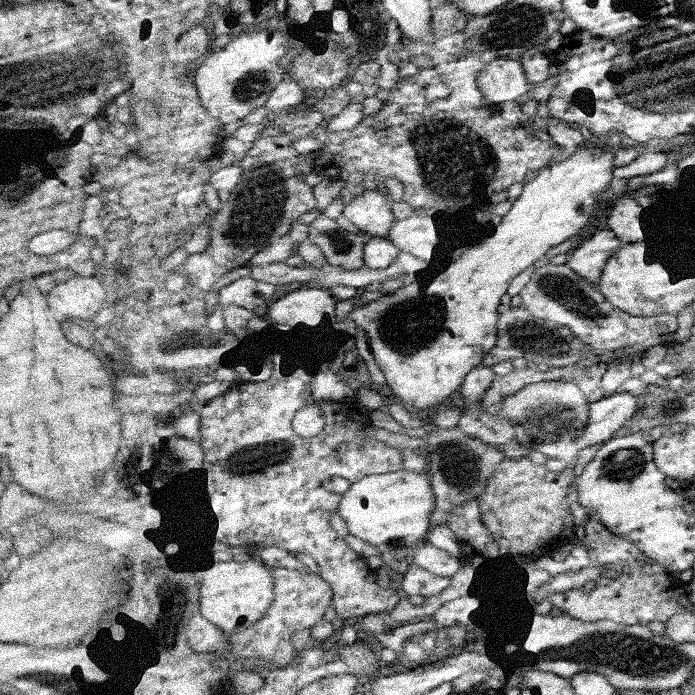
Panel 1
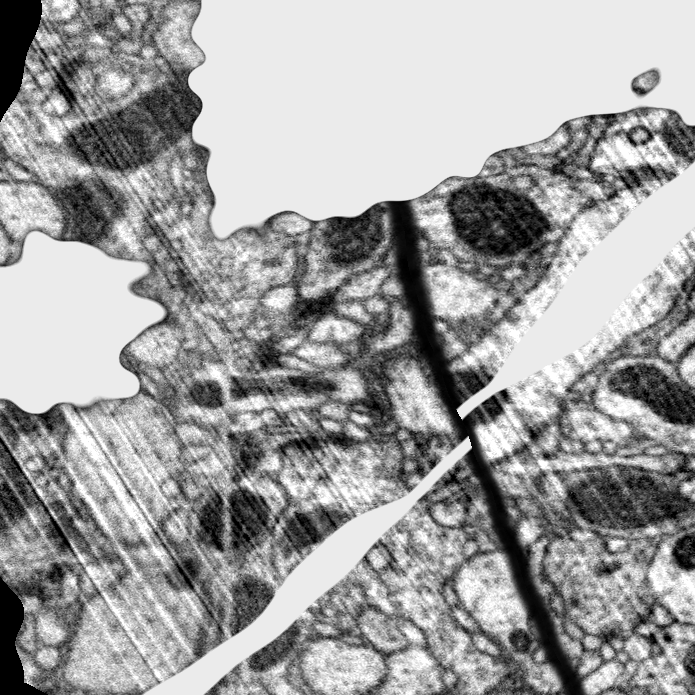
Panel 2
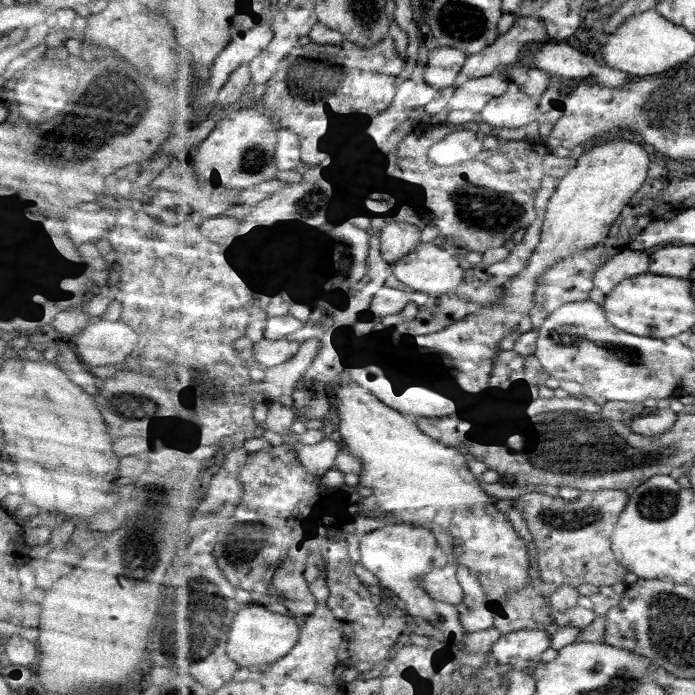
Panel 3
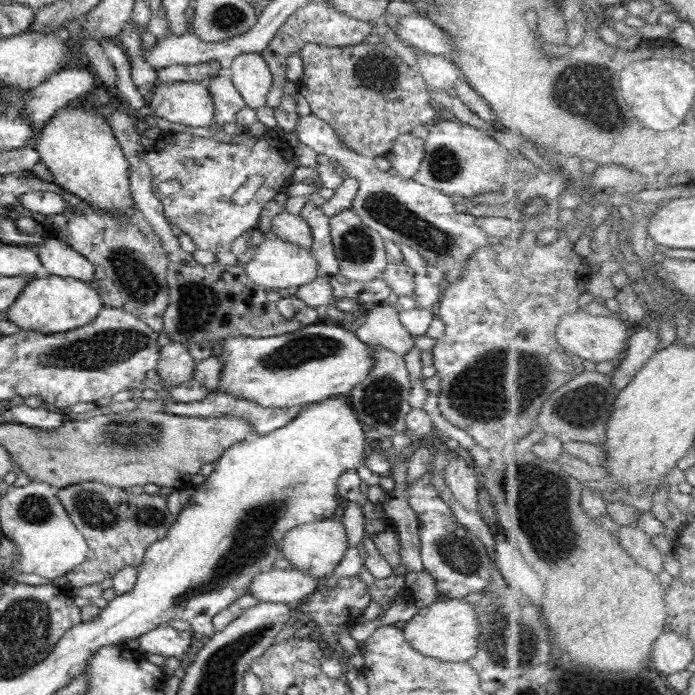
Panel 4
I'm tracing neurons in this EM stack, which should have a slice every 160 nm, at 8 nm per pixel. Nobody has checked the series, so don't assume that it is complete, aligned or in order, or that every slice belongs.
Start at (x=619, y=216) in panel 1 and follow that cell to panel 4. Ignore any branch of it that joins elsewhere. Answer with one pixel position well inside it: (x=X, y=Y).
(x=6, y=260)

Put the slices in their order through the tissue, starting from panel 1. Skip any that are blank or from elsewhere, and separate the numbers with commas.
1, 2, 3, 4

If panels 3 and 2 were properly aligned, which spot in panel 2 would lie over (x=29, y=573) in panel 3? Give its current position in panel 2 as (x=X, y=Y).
(x=68, y=563)

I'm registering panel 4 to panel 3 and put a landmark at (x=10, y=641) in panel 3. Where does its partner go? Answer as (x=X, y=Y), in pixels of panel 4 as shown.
(x=684, y=641)

